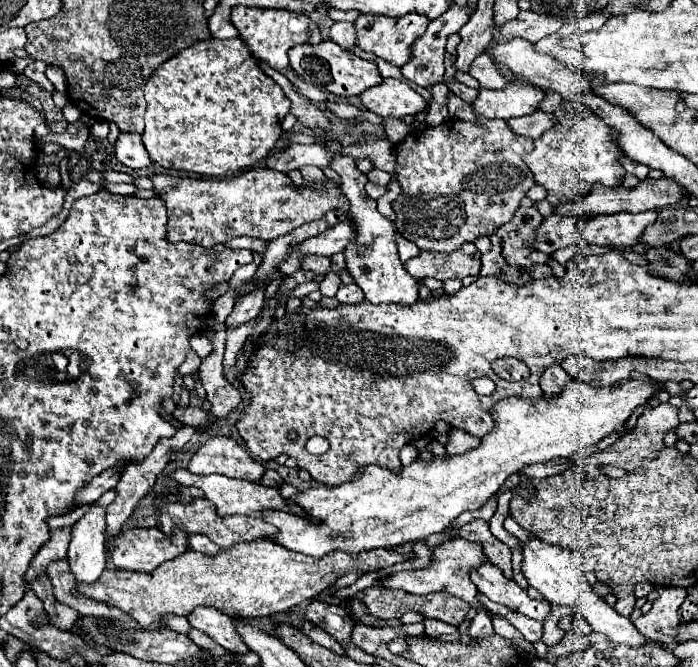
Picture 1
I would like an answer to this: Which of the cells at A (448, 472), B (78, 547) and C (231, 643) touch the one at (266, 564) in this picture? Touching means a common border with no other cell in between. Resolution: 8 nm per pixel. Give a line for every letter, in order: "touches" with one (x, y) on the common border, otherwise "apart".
A: touches (326, 553)
B: touches (91, 582)
C: touches (211, 607)

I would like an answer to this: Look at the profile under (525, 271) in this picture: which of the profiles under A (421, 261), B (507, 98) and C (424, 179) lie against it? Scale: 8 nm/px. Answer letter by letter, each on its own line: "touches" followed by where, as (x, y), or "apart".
A: touches (481, 265)
B: apart
C: touches (505, 222)

